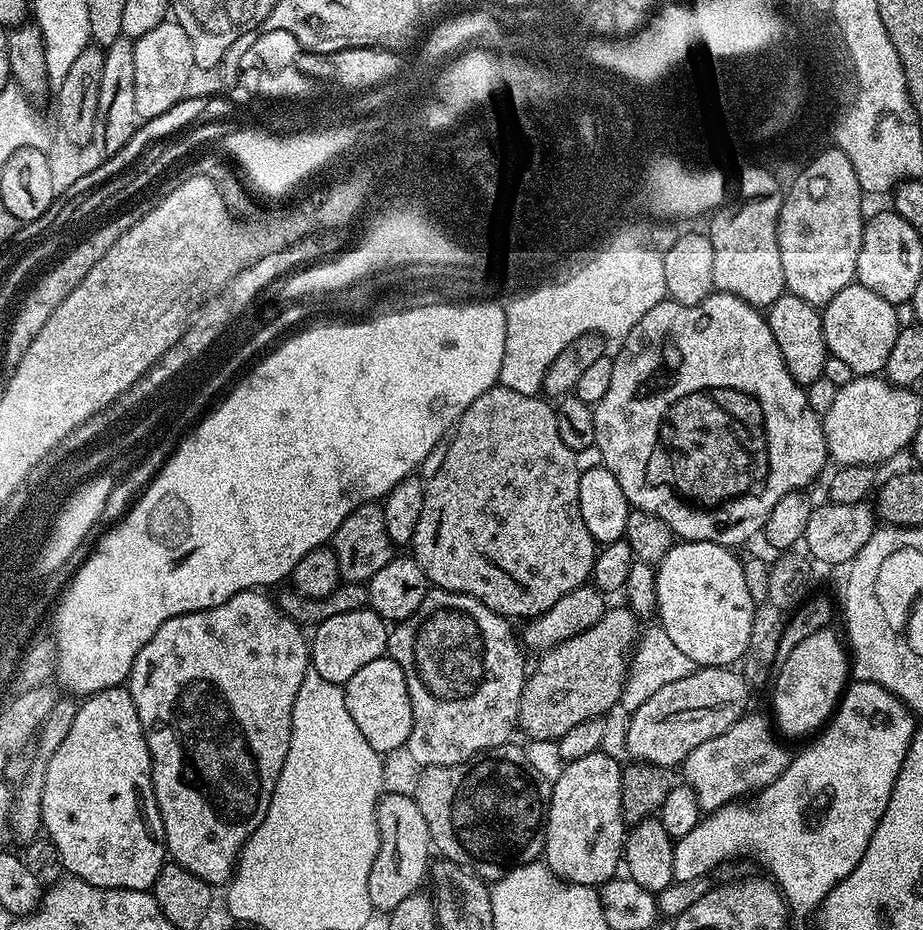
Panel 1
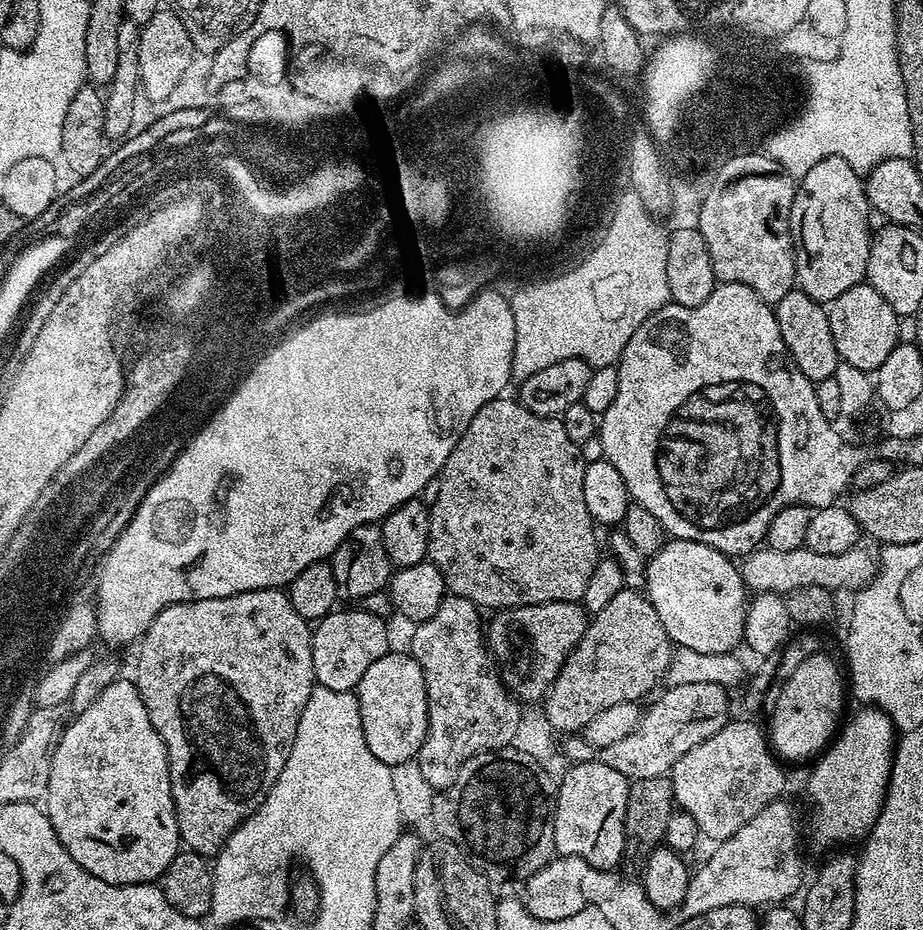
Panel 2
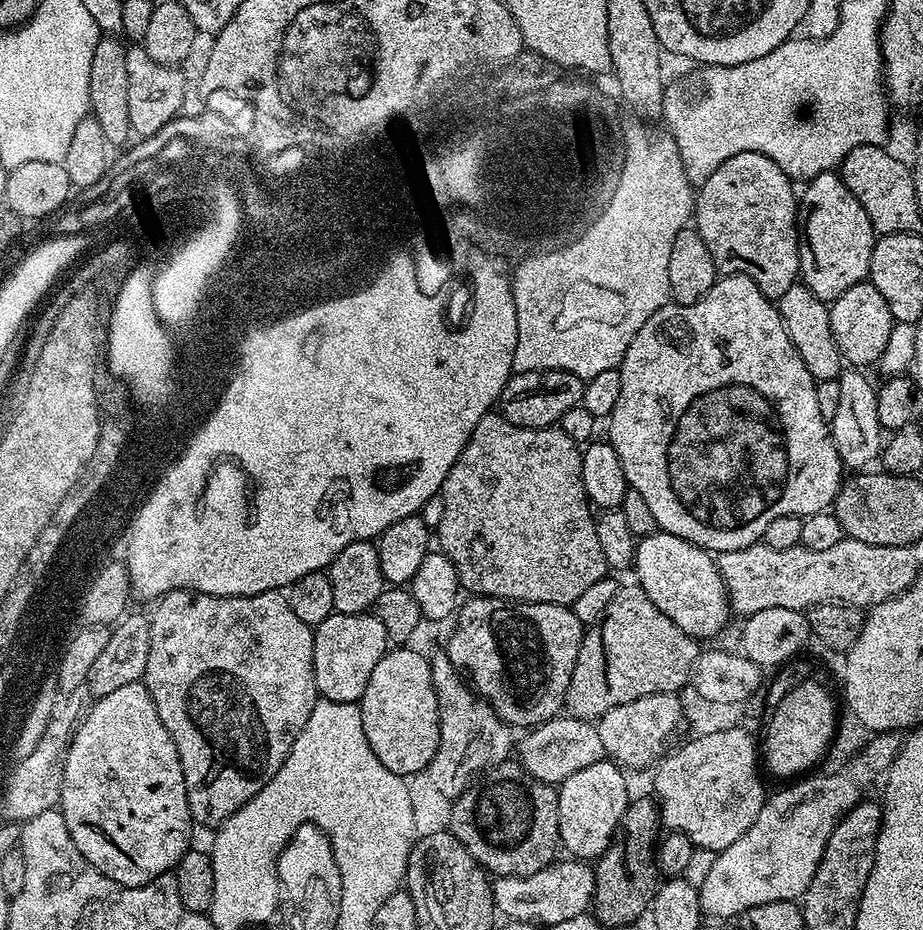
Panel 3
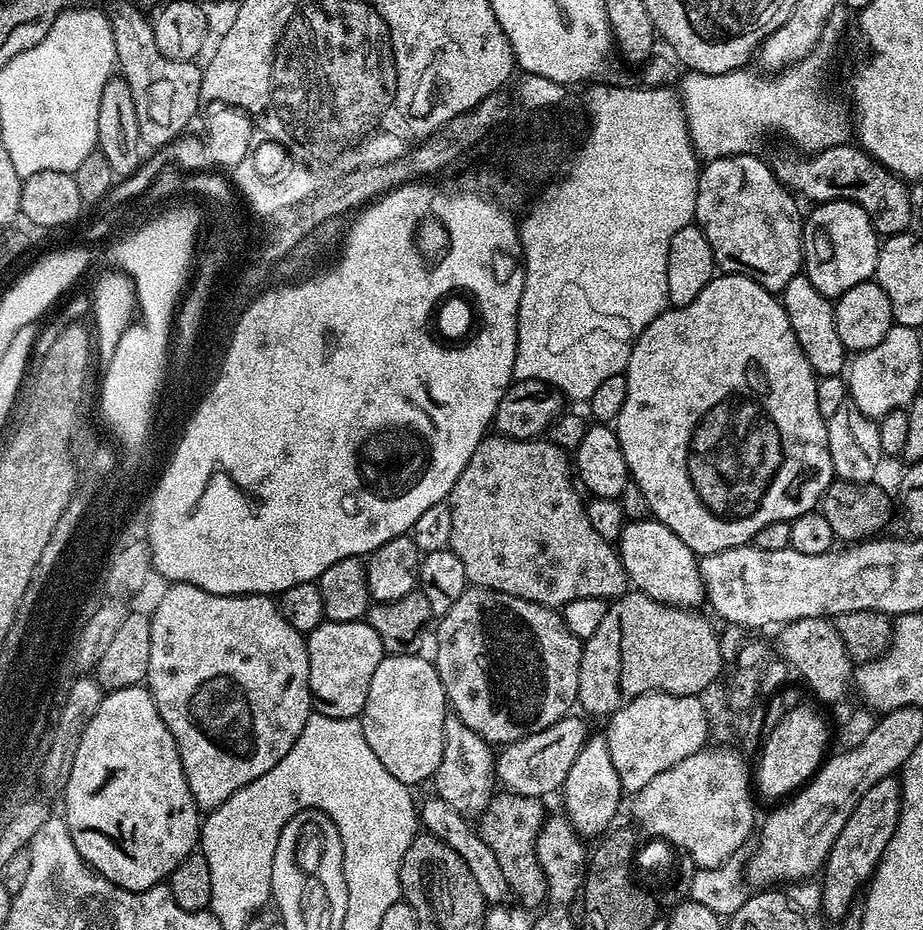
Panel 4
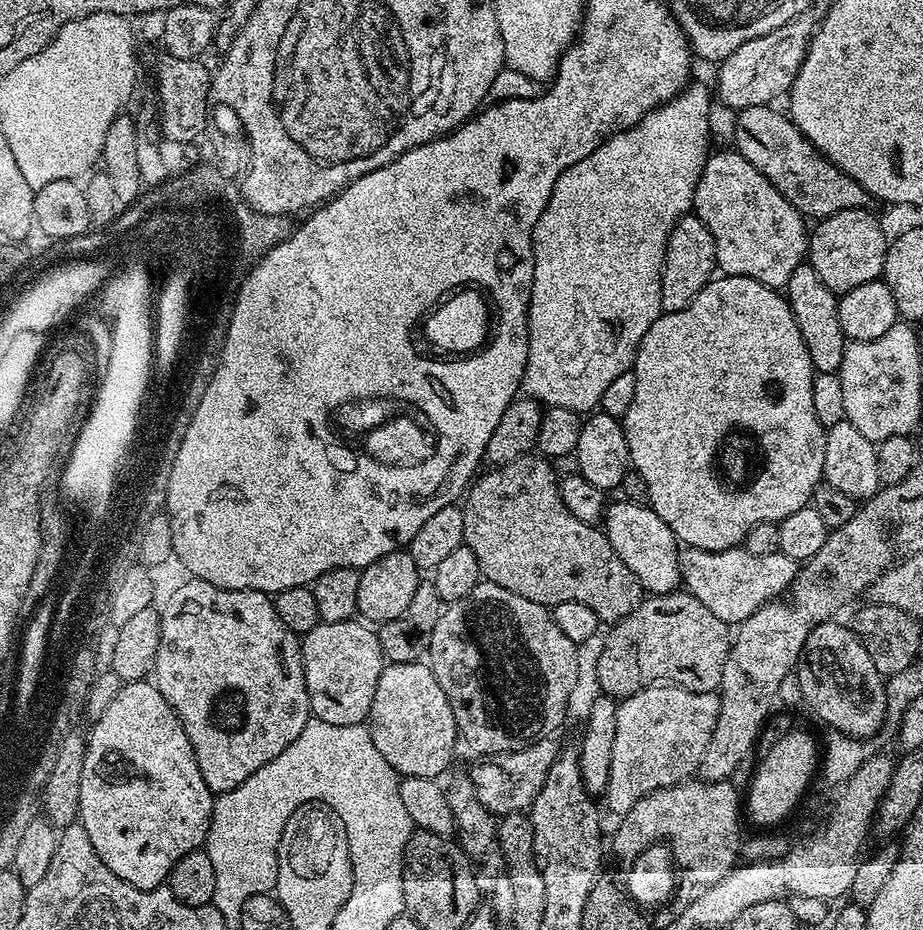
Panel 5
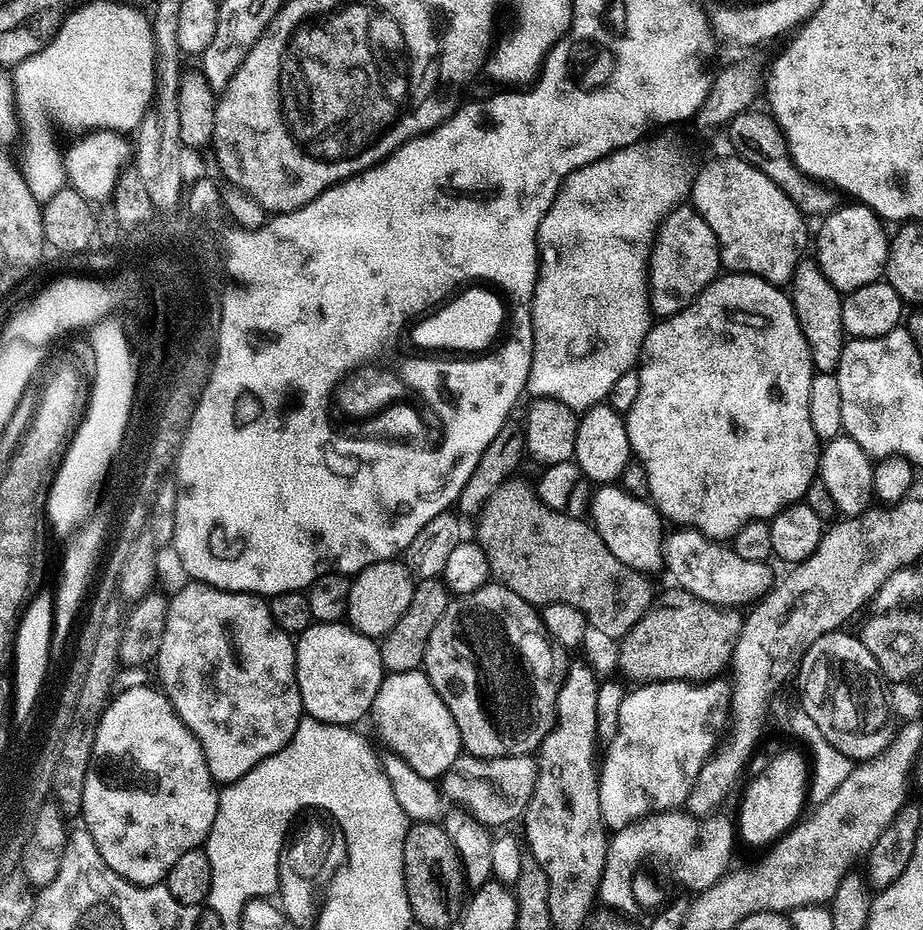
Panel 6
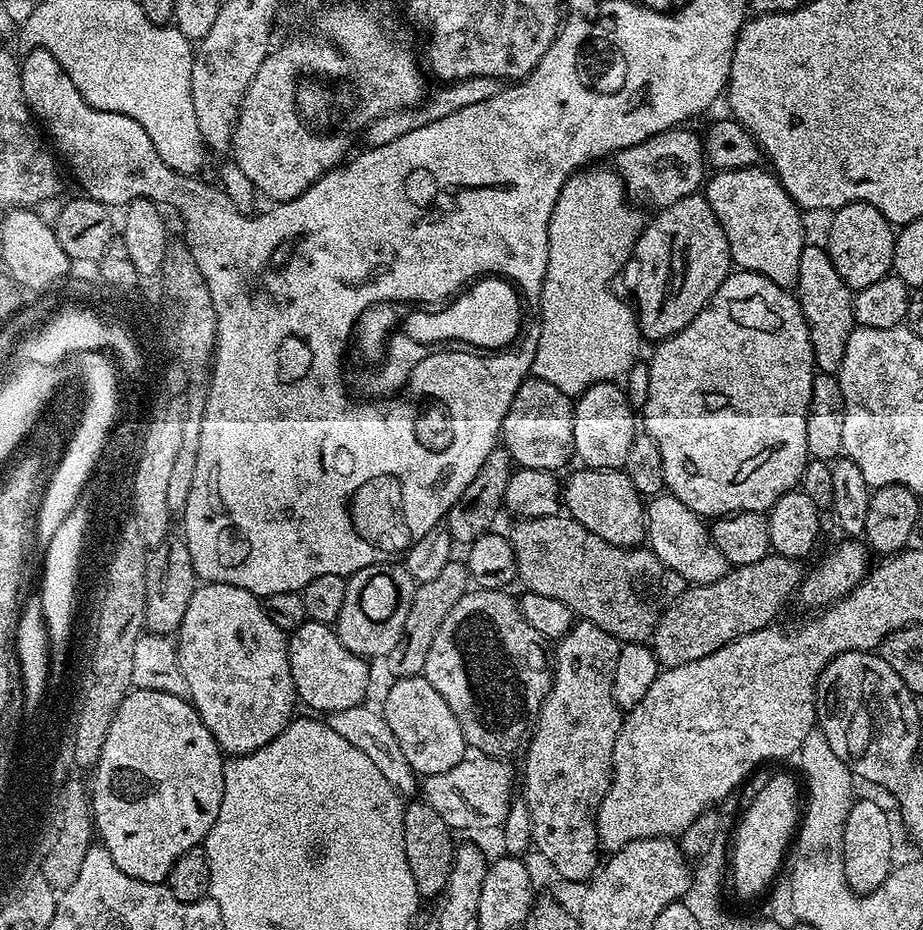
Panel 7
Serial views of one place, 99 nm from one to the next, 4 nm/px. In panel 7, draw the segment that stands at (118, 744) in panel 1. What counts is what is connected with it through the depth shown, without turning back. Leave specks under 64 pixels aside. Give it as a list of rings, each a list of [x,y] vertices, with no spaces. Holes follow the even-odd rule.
[[[135,689],[129,692],[128,697],[122,702],[122,706],[118,706],[118,714],[114,714],[114,722],[110,722],[110,734],[106,734],[106,742],[102,742],[102,754],[96,761],[94,769],[96,785],[92,784],[90,788],[90,809],[95,831],[104,848],[110,850],[110,858],[114,858],[118,870],[130,874],[130,878],[138,878],[147,884],[164,884],[174,862],[178,862],[178,858],[182,858],[182,854],[186,854],[190,849],[201,847],[210,834],[210,830],[218,818],[218,810],[222,806],[225,763],[225,757],[210,734],[210,730],[206,730],[202,718],[184,696],[146,689]]]

